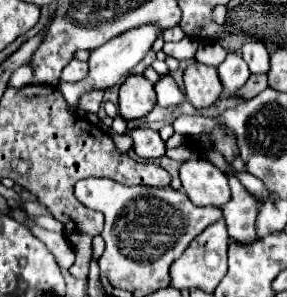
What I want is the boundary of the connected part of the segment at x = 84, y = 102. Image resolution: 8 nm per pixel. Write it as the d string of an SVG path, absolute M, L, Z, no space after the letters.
M93 90L93 92L89 92L89 94L85 94L85 96L81 98L79 106L81 106L85 112L93 112L93 114L97 114L99 108L101 108L101 100L103 100L103 92Z

